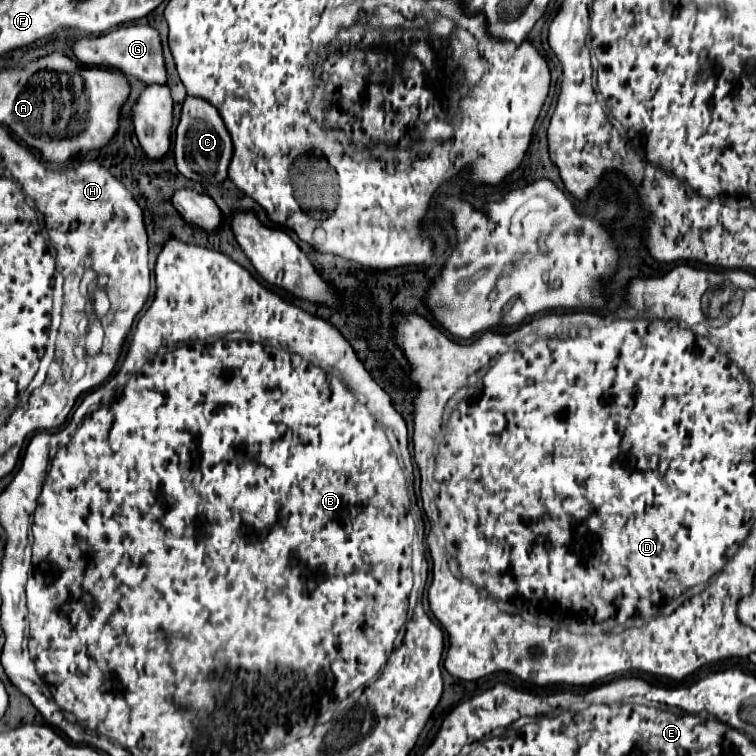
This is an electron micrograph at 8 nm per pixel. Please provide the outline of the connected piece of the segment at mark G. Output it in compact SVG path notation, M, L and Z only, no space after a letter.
M134 23L118 27L116 31L108 31L98 37L84 37L72 43L72 53L84 65L108 65L122 71L128 77L136 77L150 83L166 83L166 67L162 57L162 45L158 31L149 25Z

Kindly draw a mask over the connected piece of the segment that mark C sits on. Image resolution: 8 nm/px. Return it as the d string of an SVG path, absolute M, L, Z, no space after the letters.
M186 95L182 103L180 123L174 135L174 159L176 159L178 171L192 181L202 181L202 185L220 183L226 179L230 157L232 157L232 139L216 107L202 97Z

